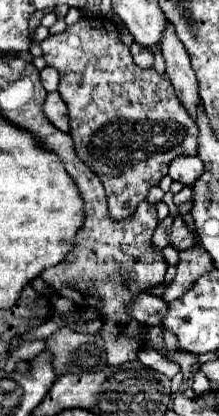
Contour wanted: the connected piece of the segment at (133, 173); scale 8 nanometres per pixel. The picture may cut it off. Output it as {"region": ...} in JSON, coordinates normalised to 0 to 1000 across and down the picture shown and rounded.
{"region":[[[379,38],[297,77],[205,91],[187,120],[215,159],[279,178],[269,226],[315,260],[315,322],[342,341],[352,375],[461,428],[489,462],[498,519],[525,534],[589,524],[626,490],[671,476],[680,452],[717,447],[763,418],[763,399],[790,380],[900,370],[909,313],[881,284],[863,284],[863,269],[826,255],[772,183],[726,178],[708,163],[635,163],[607,149],[589,111],[553,101],[525,53],[479,38]]]}

